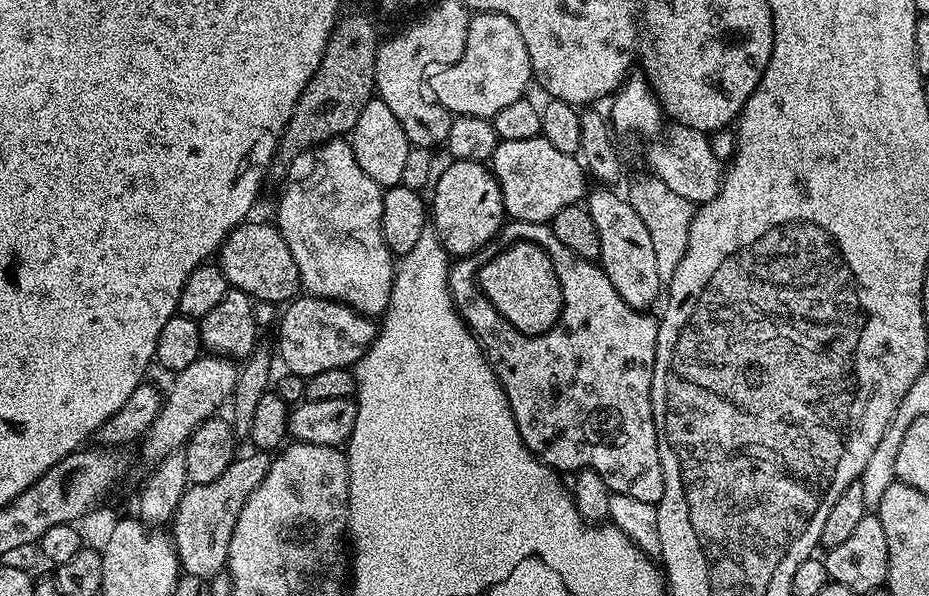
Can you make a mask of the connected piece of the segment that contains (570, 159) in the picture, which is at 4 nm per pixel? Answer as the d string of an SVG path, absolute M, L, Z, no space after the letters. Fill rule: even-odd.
M544 136L521 138L518 142L500 140L490 167L502 190L505 213L522 224L548 224L566 206L580 204L589 191L586 169L576 156L562 154ZM585 180L585 181L584 181ZM588 183L588 184L587 184Z

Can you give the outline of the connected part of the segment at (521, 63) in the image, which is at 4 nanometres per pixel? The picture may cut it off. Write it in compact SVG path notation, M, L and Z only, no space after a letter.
M478 12L469 19L466 30L466 46L462 50L462 58L458 62L447 65L437 80L431 81L436 100L450 113L456 116L496 116L498 110L510 106L510 102L525 99L528 83L533 83L534 73L530 54L526 50L526 42L522 42L522 34L518 26L506 14L497 12Z

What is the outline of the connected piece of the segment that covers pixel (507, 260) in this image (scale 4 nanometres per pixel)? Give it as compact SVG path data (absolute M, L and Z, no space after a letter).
M516 242L477 271L477 280L484 296L524 335L540 336L559 322L562 298L561 284L554 274L553 263L536 244Z

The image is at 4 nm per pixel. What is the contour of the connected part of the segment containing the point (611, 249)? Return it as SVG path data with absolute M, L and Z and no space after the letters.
M608 186L593 187L587 193L586 207L590 218L594 218L594 226L598 226L598 263L606 278L610 278L610 286L614 286L618 298L622 298L626 306L648 310L659 296L661 299L662 281L658 274L658 258L654 254L654 244L650 242L646 224L642 222L642 218L638 218L627 199Z

